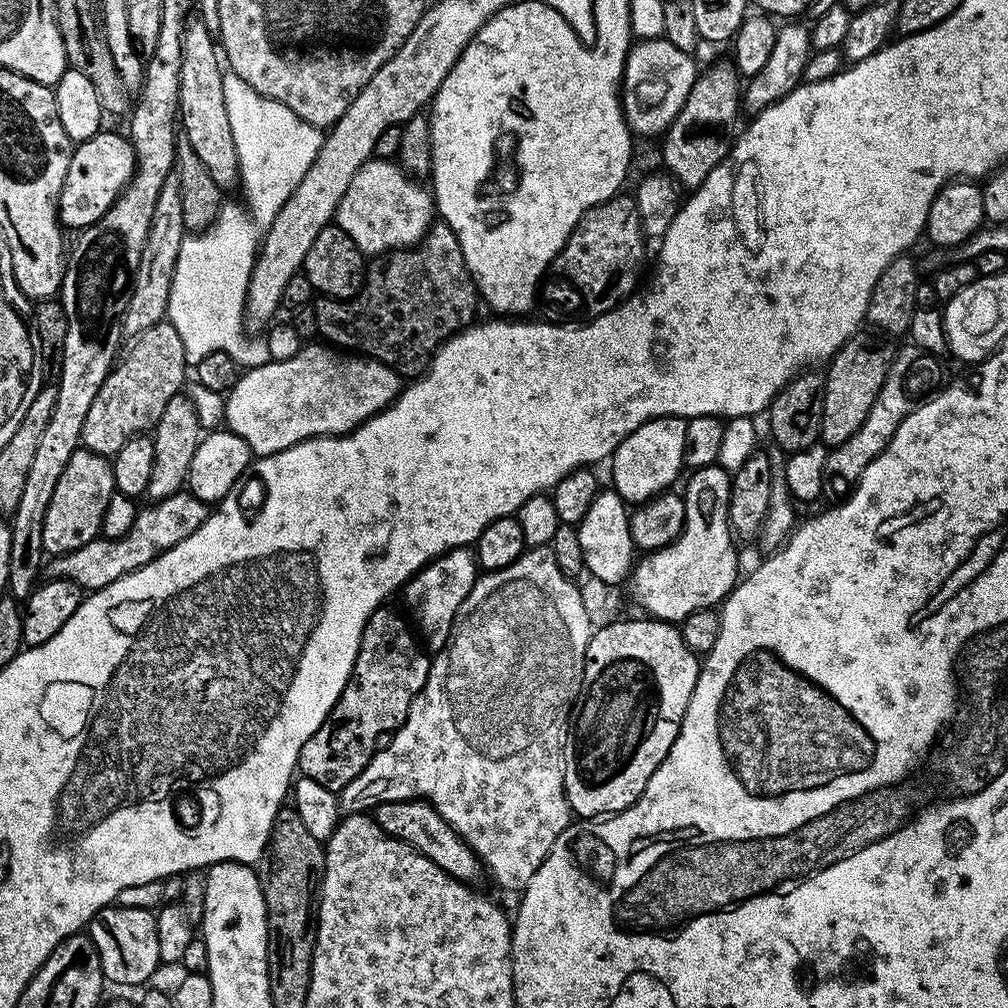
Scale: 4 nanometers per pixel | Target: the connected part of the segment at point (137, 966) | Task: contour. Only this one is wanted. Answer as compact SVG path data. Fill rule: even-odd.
M117 903L115 906L109 906L103 908L97 916L91 922L90 925L90 935L94 946L98 950L98 958L102 962L102 974L104 975L105 981L109 985L112 984L144 984L152 975L156 972L156 967L161 967L162 961L160 955L158 954L158 926L156 925L156 912L150 908L139 908L138 906L122 906Z

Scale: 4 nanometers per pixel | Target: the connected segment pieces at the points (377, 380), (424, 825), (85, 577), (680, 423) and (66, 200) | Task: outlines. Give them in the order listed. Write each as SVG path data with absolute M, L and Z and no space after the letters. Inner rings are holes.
M312 342L294 358L274 360L247 369L227 393L227 427L249 444L257 457L273 456L315 436L342 436L387 408L402 391L402 377L371 356L353 354ZM401 383L401 384L400 384Z
M395 800L394 802L382 802L374 809L374 819L376 825L387 833L393 840L401 840L403 844L409 844L430 862L434 862L446 874L450 874L455 880L465 882L476 882L482 873L480 857L476 852L460 837L460 833L450 826L446 818L438 812L433 804L426 800Z
M189 490L170 494L170 498L157 500L148 507L137 511L134 526L130 526L122 538L97 538L86 542L86 546L78 550L72 550L70 554L51 557L46 564L47 575L58 580L78 582L78 586L85 590L105 588L110 586L110 582L118 582L118 578L146 566L166 550L178 546L178 542L190 538L190 534L194 534L194 530L206 522L210 511L209 505Z
M656 416L634 430L616 447L610 457L611 487L629 505L635 506L657 493L671 489L676 475L684 468L682 446L686 443L686 420L683 416Z
M101 130L89 140L81 140L73 147L66 182L60 191L60 223L65 229L89 228L120 197L136 172L136 151L127 135Z

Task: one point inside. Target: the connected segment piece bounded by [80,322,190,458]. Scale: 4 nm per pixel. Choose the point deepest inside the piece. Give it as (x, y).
(132, 399)

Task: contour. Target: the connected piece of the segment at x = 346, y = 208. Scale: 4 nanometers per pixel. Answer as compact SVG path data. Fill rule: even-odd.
M388 158L367 160L354 174L354 182L346 186L346 194L342 194L342 202L336 207L334 222L365 254L391 252L393 248L410 248L426 235L428 228L434 223L434 197L427 187L424 188L419 179L413 178L401 168L399 163Z

